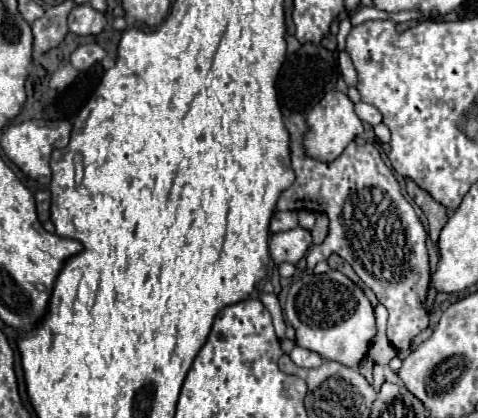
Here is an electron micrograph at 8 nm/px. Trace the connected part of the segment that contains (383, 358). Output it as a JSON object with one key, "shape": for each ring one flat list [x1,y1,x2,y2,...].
{"shape":[[385,330,379,332,373,340,373,346,369,348,369,358,375,362,375,364,389,364,391,358,397,356,397,350,391,346,391,342,387,340,385,336]]}

